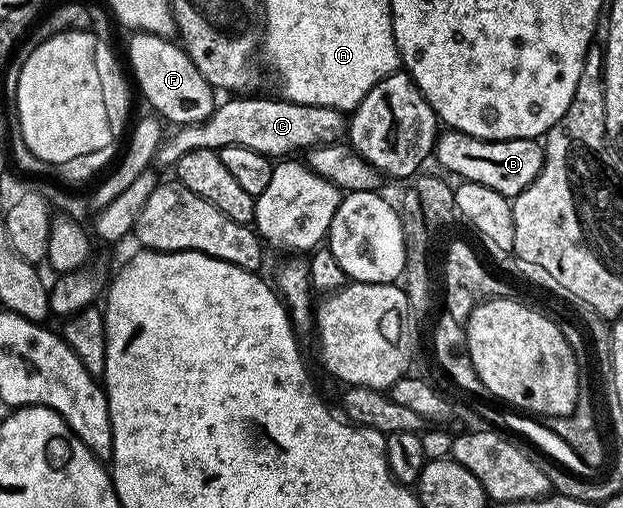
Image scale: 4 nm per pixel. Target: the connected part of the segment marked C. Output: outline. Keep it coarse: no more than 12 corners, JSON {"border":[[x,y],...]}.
{"border":[[234,96],[155,155],[246,147],[269,158],[341,141],[345,113]]}

